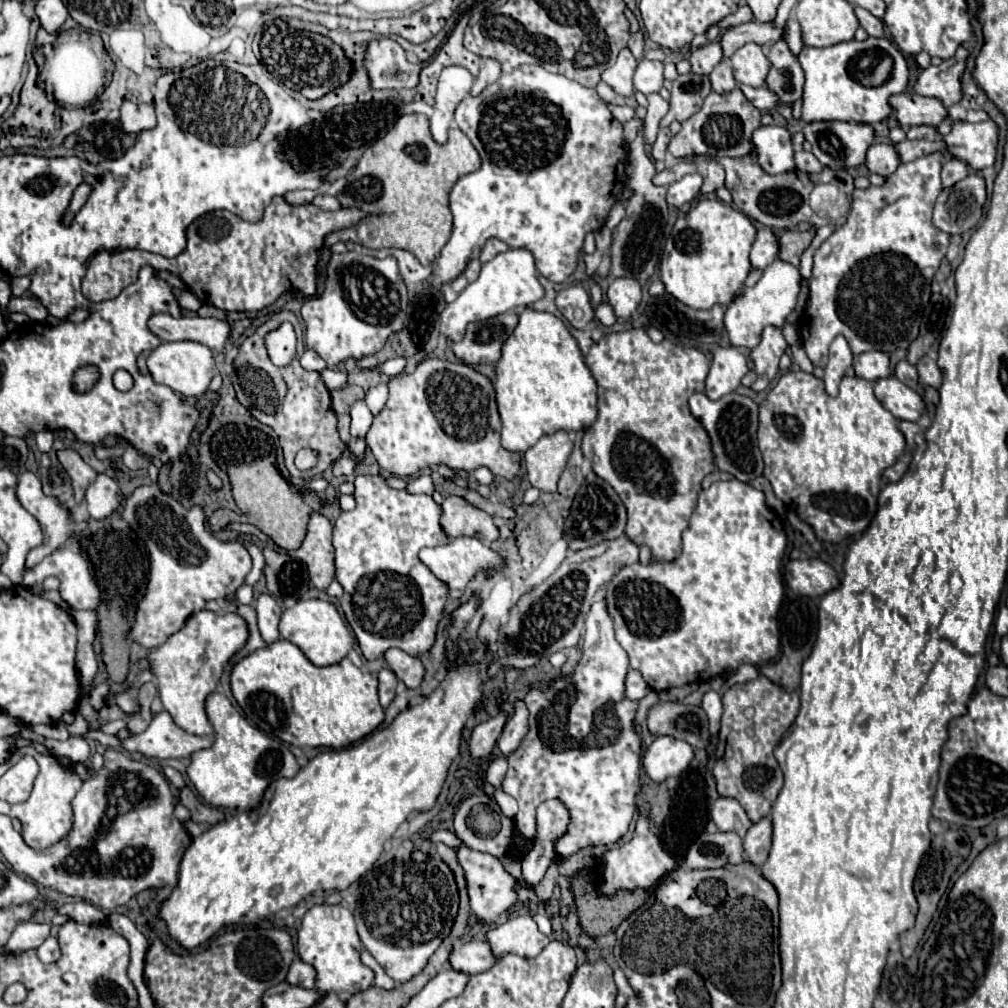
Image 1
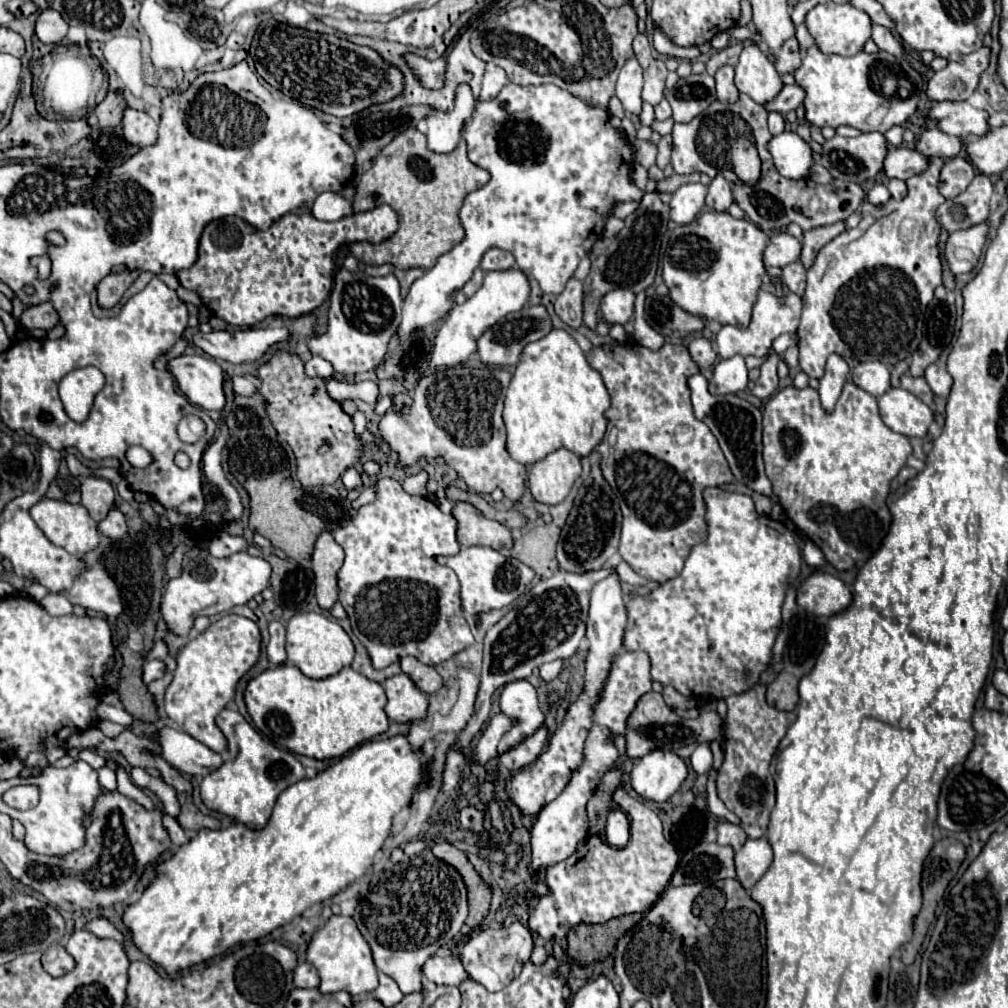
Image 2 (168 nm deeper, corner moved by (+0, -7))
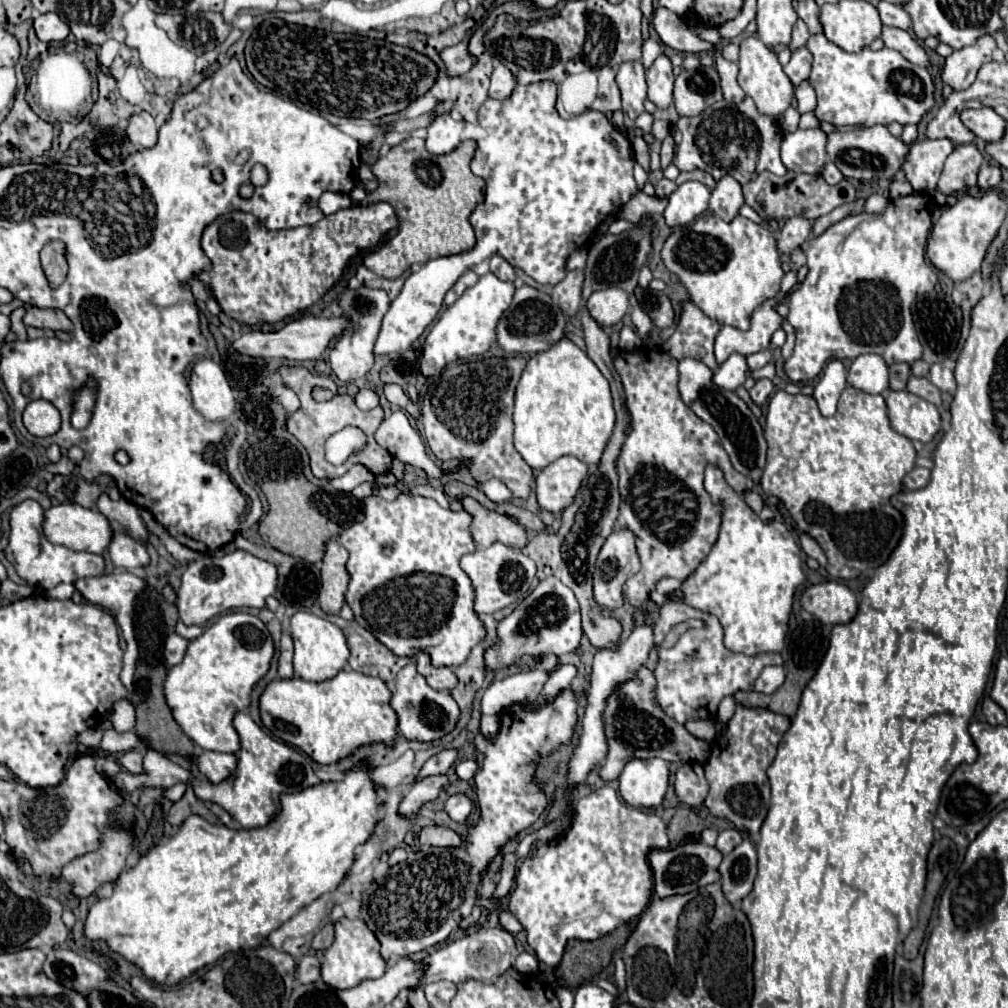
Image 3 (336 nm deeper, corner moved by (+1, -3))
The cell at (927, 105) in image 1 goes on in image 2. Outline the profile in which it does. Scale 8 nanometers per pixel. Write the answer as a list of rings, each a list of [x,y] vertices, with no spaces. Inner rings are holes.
[[[937,102],[931,108],[929,118],[939,122],[939,130],[961,138],[985,136],[989,132],[989,114],[985,110],[973,108],[967,102]]]

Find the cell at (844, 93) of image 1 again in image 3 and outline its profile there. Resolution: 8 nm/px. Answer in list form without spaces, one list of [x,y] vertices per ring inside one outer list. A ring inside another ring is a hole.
[[[814,34],[806,48],[812,52],[814,62],[812,62],[812,74],[808,78],[810,86],[816,90],[818,96],[818,106],[814,108],[814,114],[818,120],[830,122],[834,126],[876,126],[876,124],[918,124],[920,118],[934,106],[934,84],[926,68],[914,66],[908,62],[904,56],[900,56],[896,50],[882,48],[878,52],[864,48],[856,54],[844,52],[836,44],[828,42],[824,34]]]

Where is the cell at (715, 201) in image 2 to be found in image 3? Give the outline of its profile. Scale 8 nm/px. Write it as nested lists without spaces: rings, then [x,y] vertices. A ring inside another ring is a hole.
[[[732,176],[720,178],[710,196],[710,210],[722,220],[730,222],[738,214],[742,204],[744,204],[744,196],[740,184]]]

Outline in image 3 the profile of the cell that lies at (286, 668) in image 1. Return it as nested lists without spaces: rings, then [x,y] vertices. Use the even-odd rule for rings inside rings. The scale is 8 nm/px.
[[[342,670],[324,682],[308,682],[298,676],[272,680],[260,696],[260,718],[270,734],[306,752],[318,764],[334,764],[362,744],[384,740],[392,744],[398,734],[398,718],[390,708],[392,692],[374,676]]]

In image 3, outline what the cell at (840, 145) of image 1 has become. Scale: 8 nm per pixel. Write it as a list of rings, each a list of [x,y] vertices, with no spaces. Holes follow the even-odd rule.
[[[880,124],[848,132],[830,132],[826,144],[828,160],[834,162],[836,168],[850,180],[892,180],[894,174],[900,170],[906,152],[906,144],[894,138],[888,128]]]

